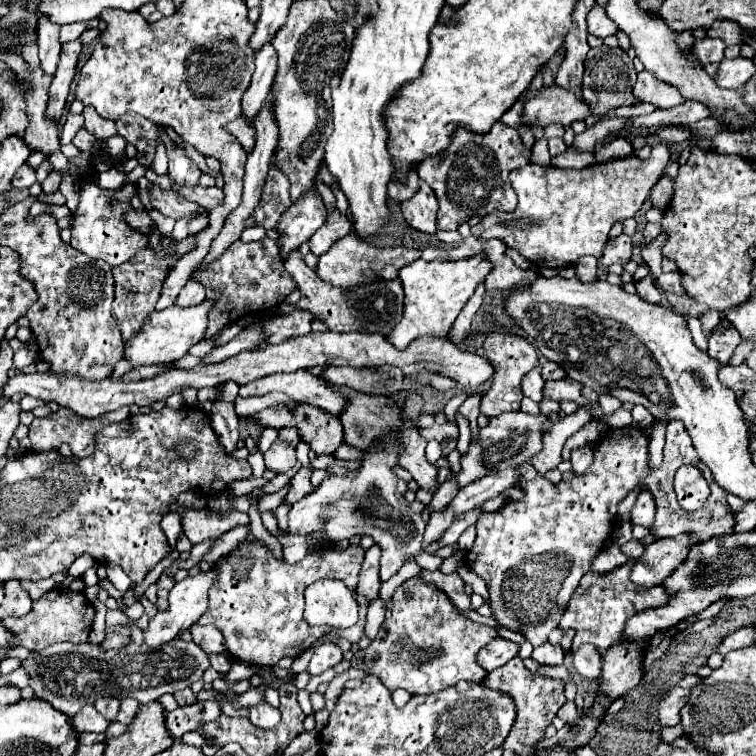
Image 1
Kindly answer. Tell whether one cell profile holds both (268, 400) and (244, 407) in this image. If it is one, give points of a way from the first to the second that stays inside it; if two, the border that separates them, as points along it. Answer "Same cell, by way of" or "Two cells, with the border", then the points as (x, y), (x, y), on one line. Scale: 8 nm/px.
Same cell, by way of (256, 404)

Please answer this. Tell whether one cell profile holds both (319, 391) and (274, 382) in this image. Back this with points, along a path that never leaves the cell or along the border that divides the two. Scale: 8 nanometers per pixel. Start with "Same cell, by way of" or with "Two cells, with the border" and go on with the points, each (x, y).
Same cell, by way of (297, 386)

